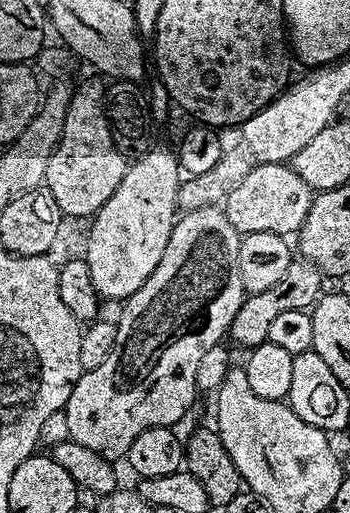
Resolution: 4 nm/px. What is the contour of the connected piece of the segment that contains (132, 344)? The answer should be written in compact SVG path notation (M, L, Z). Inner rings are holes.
M220 205L189 210L177 220L166 251L162 251L162 259L158 259L158 267L154 267L146 283L123 302L124 310L116 321L116 342L110 359L106 359L102 367L81 372L76 380L66 406L71 440L103 457L124 459L130 443L134 443L142 431L159 425L172 427L177 424L175 421L183 419L192 400L198 397L196 380L202 355L225 340L230 323L234 315L238 315L238 307L242 307L246 296L238 271L241 236Z

